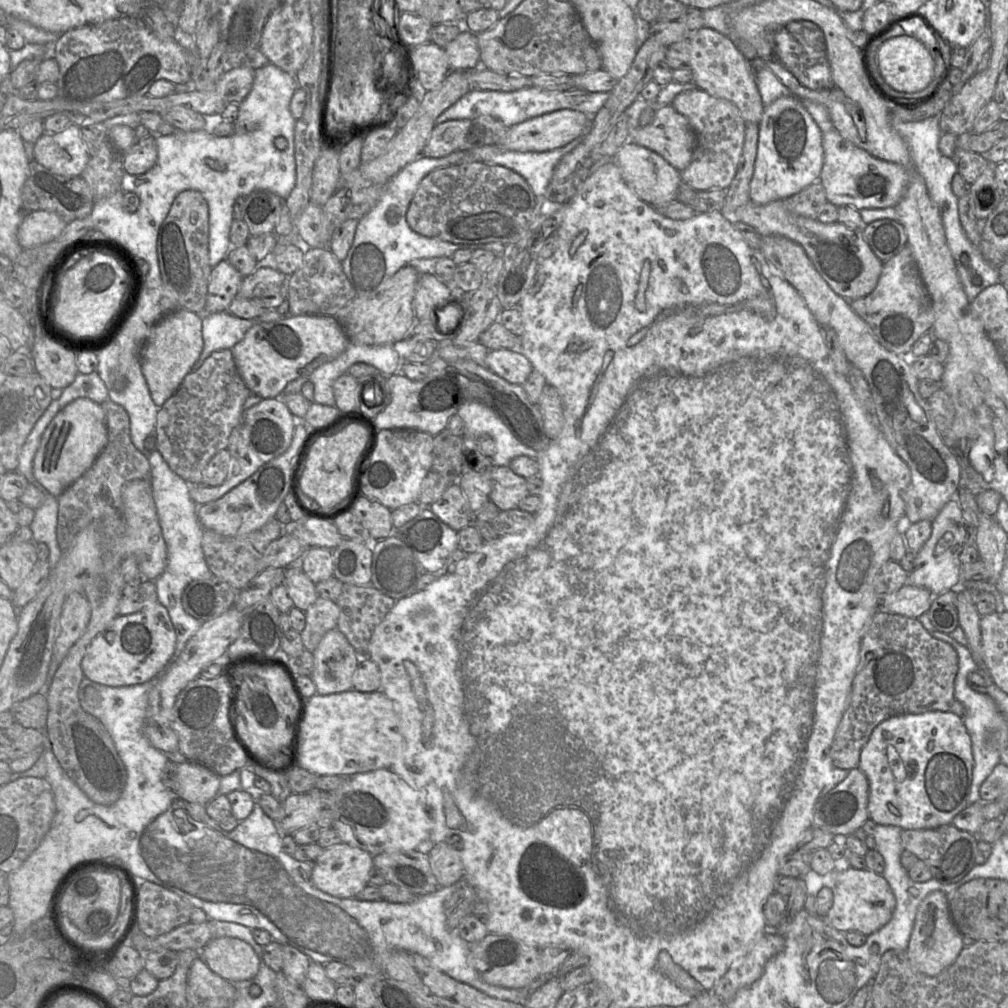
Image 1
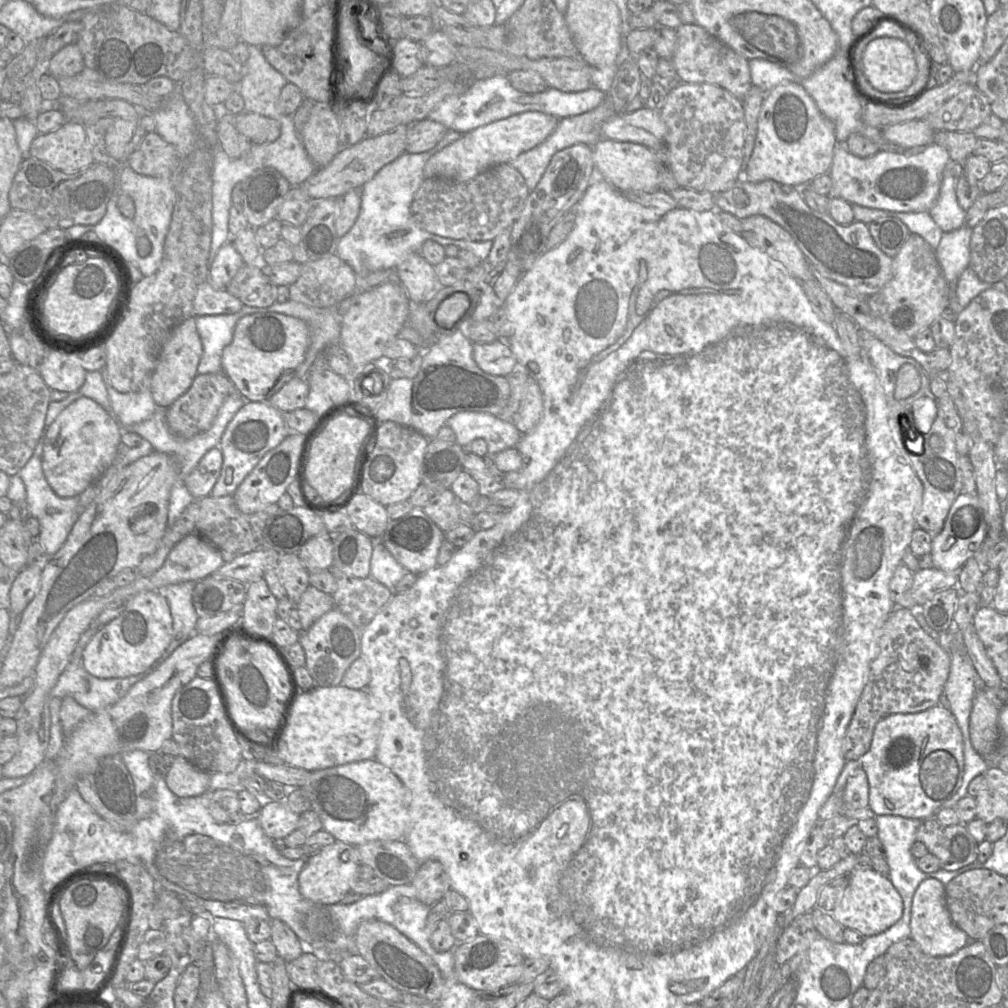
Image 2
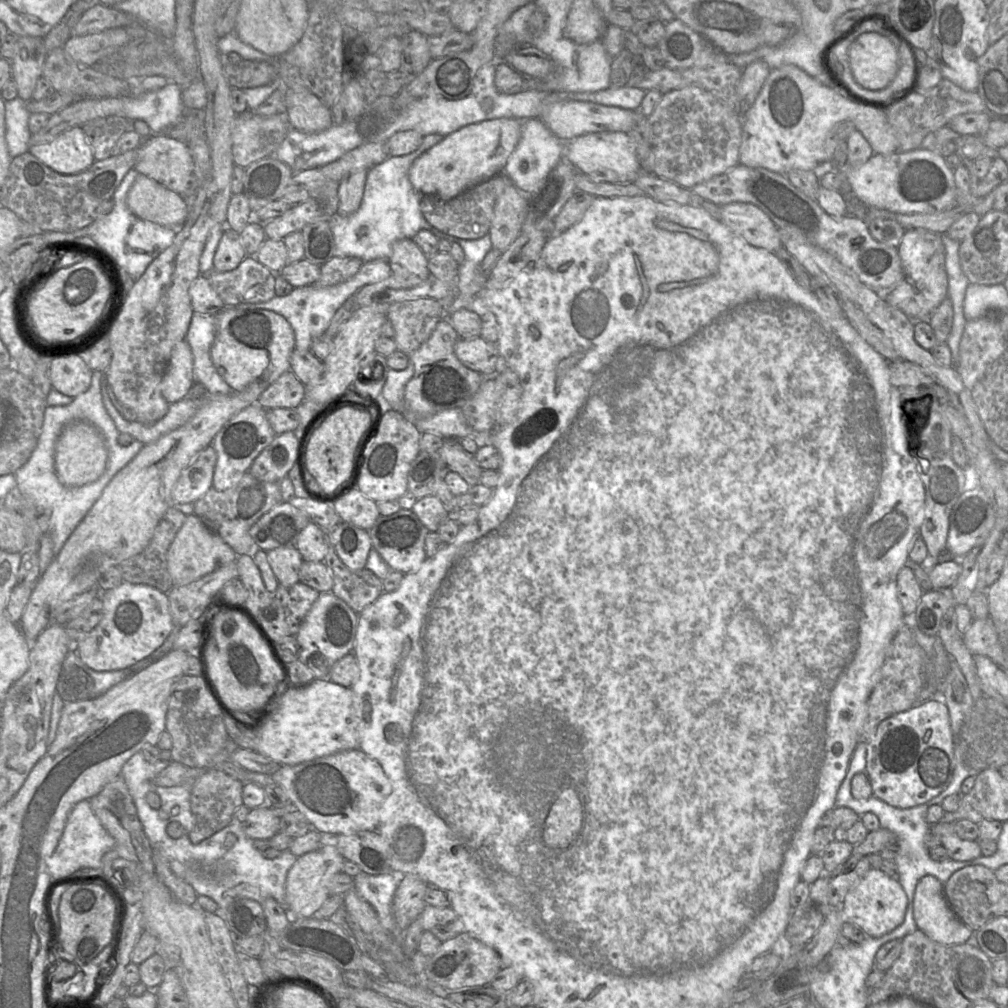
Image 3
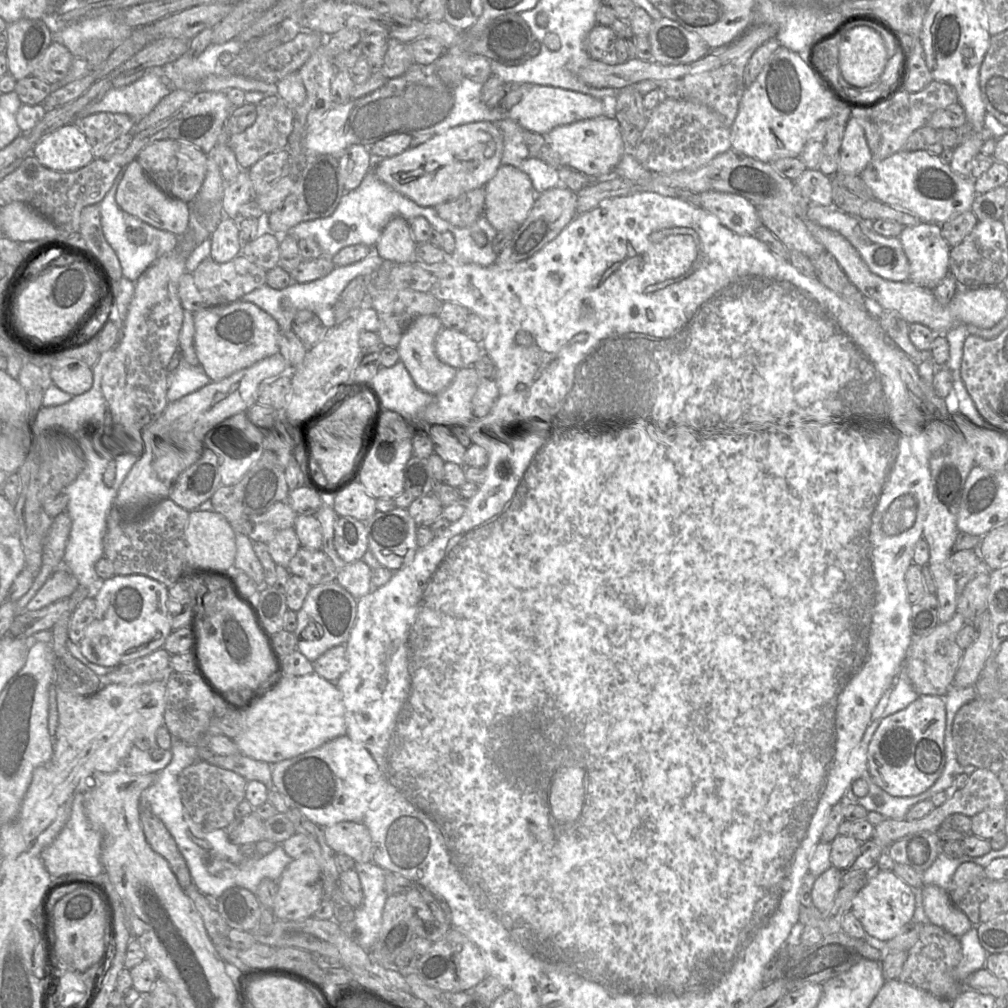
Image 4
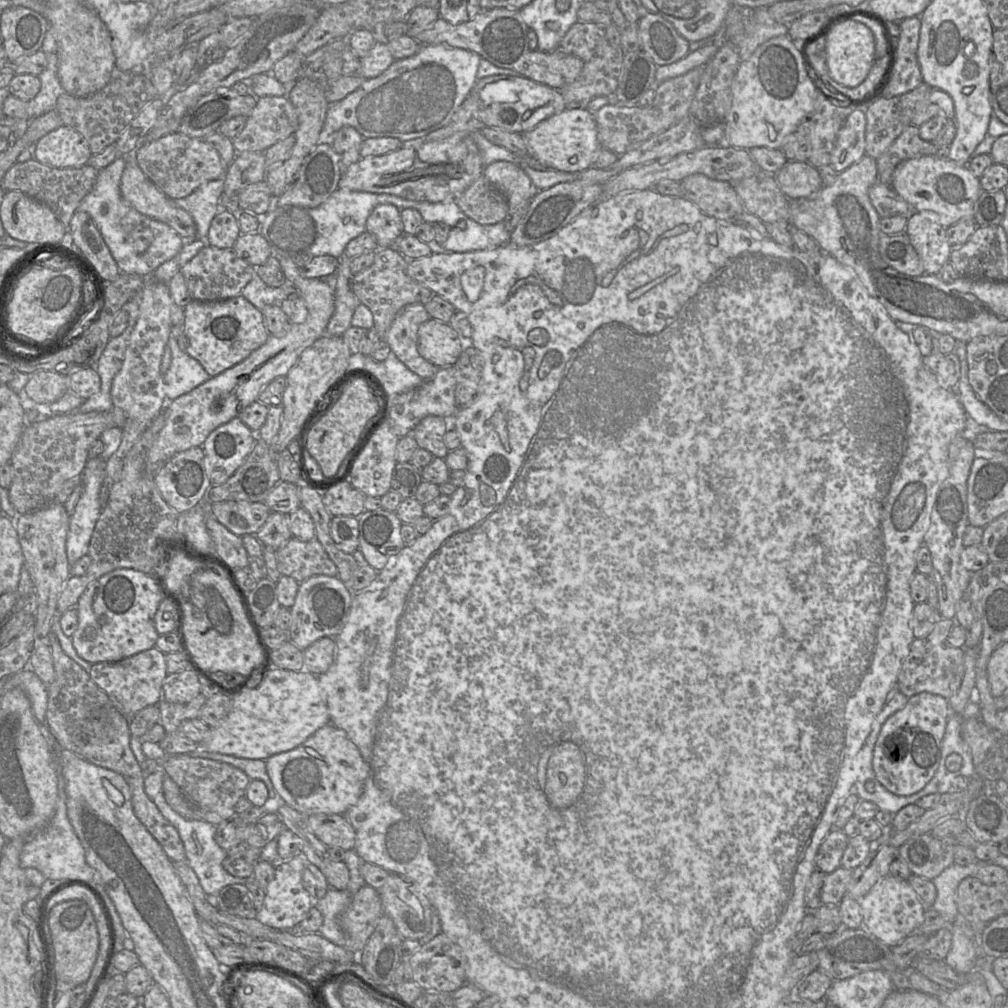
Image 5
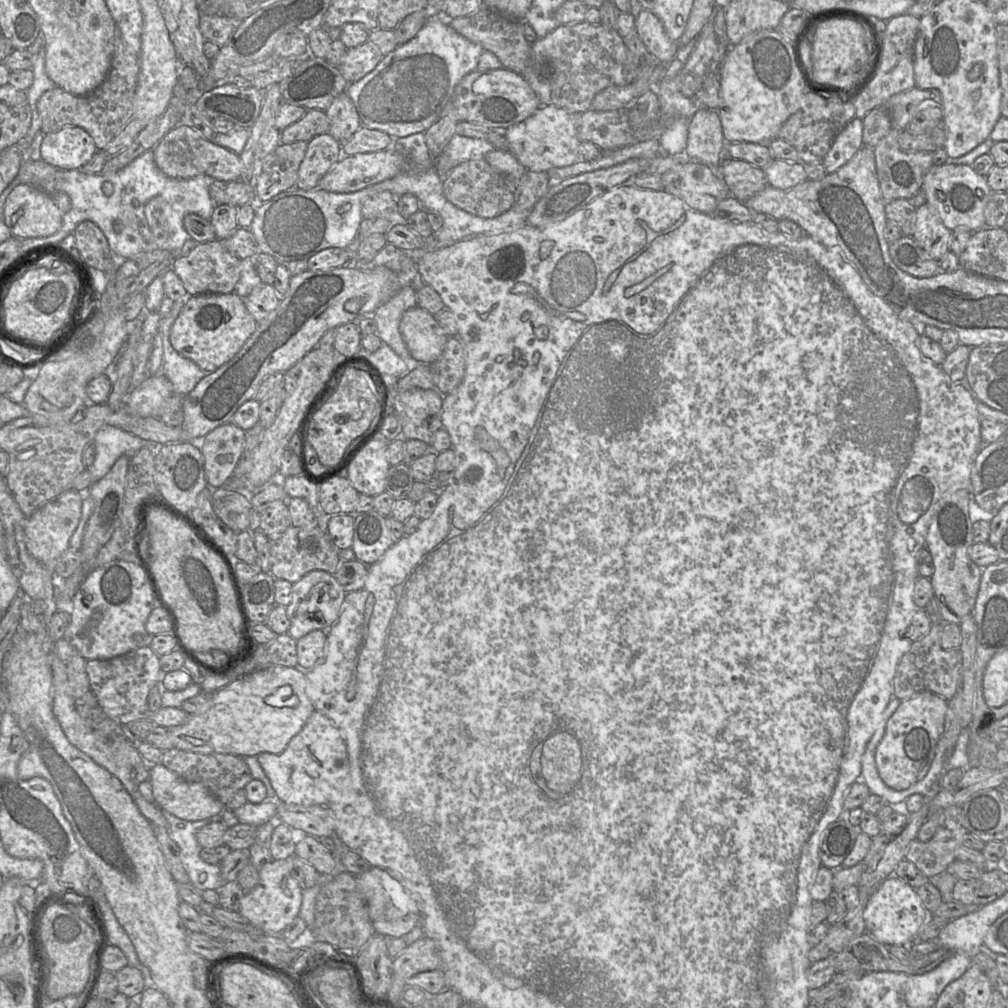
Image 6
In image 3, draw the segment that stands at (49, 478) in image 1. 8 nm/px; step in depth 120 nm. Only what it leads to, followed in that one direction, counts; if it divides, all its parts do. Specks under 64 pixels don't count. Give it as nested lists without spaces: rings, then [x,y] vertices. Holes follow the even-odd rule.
[[[75,421],[68,424],[55,445],[55,470],[61,483],[68,487],[82,486],[96,481],[105,471],[108,451],[103,437],[91,424]]]

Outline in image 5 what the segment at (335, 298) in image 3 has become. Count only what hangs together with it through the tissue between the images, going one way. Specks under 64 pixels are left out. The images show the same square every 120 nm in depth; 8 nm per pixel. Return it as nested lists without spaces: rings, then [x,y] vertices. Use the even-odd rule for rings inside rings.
[[[255,272],[252,279],[242,289],[240,295],[259,310],[263,310],[270,305],[279,305],[281,307],[281,302],[286,296],[297,291],[296,287],[289,282],[278,288],[270,287]]]

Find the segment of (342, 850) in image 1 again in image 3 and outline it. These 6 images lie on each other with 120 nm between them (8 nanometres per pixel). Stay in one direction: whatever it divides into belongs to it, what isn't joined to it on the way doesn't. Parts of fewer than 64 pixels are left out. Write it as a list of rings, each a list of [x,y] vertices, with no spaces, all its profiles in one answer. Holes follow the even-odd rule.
[[[329,844],[297,858],[286,878],[286,908],[292,918],[309,918],[317,913],[330,896],[331,880],[342,871],[344,860],[338,848]]]

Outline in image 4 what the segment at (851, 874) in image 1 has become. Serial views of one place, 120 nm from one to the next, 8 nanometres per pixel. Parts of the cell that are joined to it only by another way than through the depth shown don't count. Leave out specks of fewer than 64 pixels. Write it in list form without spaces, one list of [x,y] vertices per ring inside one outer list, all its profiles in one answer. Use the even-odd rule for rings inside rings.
[[[874,871],[854,897],[851,911],[863,925],[866,938],[881,945],[896,937],[906,925],[912,922],[915,904],[913,888],[893,871]]]

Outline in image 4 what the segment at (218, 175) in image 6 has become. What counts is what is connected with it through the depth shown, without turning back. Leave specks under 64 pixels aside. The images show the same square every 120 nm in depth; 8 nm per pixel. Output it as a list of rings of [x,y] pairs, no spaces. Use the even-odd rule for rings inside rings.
[[[165,139],[143,148],[137,160],[149,178],[163,192],[186,203],[192,203],[205,179],[208,155],[190,142]]]

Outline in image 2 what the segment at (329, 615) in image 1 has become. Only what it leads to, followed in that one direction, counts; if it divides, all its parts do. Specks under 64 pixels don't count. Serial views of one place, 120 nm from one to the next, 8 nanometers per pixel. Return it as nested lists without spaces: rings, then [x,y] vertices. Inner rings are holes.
[[[309,585],[295,605],[300,616],[302,630],[308,630],[322,615],[334,607],[332,595]]]

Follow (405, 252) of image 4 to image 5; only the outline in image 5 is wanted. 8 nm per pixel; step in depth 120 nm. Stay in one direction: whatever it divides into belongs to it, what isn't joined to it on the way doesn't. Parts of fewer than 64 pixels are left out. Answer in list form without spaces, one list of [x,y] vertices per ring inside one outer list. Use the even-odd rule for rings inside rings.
[[[392,204],[376,206],[366,221],[366,230],[374,235],[378,248],[393,246],[404,234],[400,210]]]

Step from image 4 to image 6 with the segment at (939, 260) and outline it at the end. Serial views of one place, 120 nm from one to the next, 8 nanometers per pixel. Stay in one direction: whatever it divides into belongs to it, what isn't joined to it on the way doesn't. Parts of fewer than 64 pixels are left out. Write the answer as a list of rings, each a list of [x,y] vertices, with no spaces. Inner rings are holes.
[[[927,203],[916,209],[912,238],[932,259],[939,261],[950,251],[951,232]]]

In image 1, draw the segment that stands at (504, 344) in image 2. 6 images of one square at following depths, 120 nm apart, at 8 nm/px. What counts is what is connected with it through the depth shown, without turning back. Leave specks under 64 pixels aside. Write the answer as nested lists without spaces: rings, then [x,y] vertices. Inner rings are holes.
[[[518,349],[490,350],[486,366],[509,383],[521,385],[534,370],[527,356]]]

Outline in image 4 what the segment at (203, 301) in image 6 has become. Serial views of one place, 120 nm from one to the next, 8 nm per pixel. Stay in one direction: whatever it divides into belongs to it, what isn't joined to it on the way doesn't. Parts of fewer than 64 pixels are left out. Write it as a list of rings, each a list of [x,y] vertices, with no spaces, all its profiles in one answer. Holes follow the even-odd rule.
[[[236,301],[229,306],[209,307],[195,312],[194,327],[194,347],[199,365],[211,381],[220,381],[264,358],[279,353],[278,336],[281,329],[277,321],[252,303]]]

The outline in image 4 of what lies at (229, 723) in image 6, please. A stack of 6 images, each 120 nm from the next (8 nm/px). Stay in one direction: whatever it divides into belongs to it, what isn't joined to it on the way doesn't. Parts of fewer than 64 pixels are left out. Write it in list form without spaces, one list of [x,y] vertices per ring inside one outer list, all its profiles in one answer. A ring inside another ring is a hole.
[[[283,672],[272,689],[254,695],[238,711],[243,714],[243,727],[233,741],[240,753],[269,764],[311,751],[347,733],[340,689],[315,672],[302,676]]]

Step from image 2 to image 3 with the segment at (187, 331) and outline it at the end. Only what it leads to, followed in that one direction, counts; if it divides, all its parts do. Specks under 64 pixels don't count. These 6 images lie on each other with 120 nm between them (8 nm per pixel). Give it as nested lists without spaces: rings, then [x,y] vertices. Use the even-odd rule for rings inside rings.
[[[185,339],[173,348],[161,382],[161,393],[168,404],[185,398],[194,385],[193,355]]]

